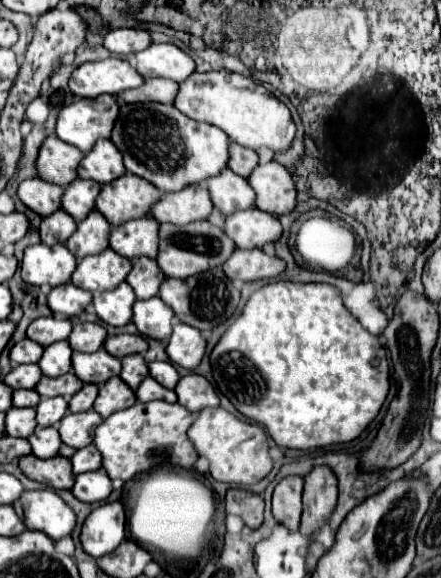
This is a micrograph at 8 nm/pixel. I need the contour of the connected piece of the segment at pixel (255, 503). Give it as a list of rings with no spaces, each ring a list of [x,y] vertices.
[[[229,489],[225,497],[225,509],[245,521],[249,529],[257,529],[263,523],[263,499],[243,489]]]

